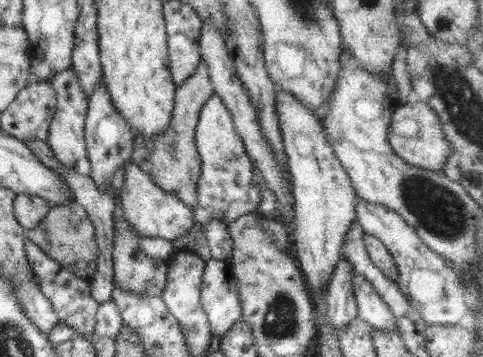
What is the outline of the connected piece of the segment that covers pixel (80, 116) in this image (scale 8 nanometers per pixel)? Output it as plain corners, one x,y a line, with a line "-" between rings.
71,66
55,74
49,83
57,94
57,108
45,141
60,164
65,164
70,170
78,174
89,175
91,166
85,143
85,120
89,104
87,94
80,88
79,80

